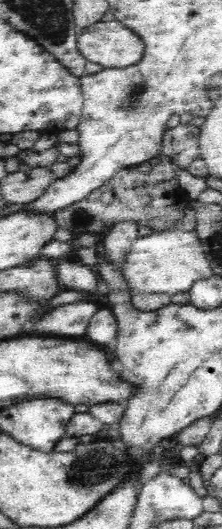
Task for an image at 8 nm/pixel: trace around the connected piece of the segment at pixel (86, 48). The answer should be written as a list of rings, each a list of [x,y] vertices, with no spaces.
[[[115,20],[82,27],[76,35],[76,48],[89,63],[115,70],[135,63],[142,54],[140,39]]]

